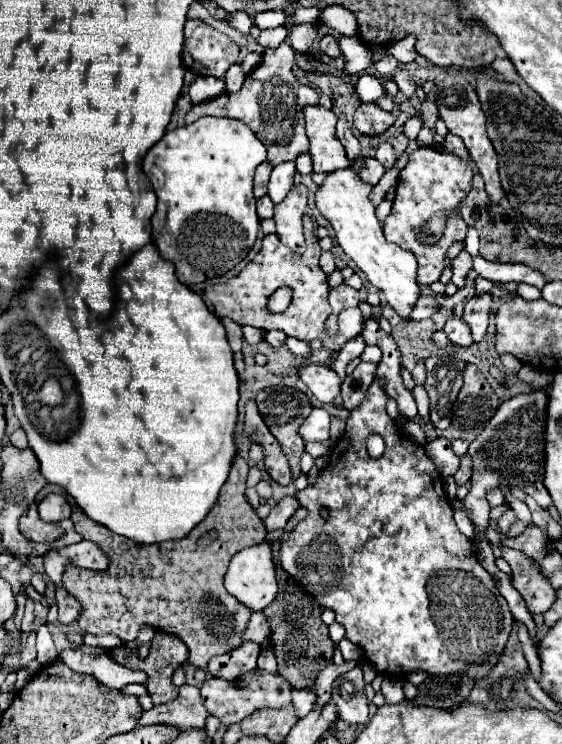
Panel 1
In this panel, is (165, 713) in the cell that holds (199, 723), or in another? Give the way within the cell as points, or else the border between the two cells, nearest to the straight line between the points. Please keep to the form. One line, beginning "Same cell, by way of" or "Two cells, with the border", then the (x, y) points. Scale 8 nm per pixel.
Same cell, by way of (180, 713)

